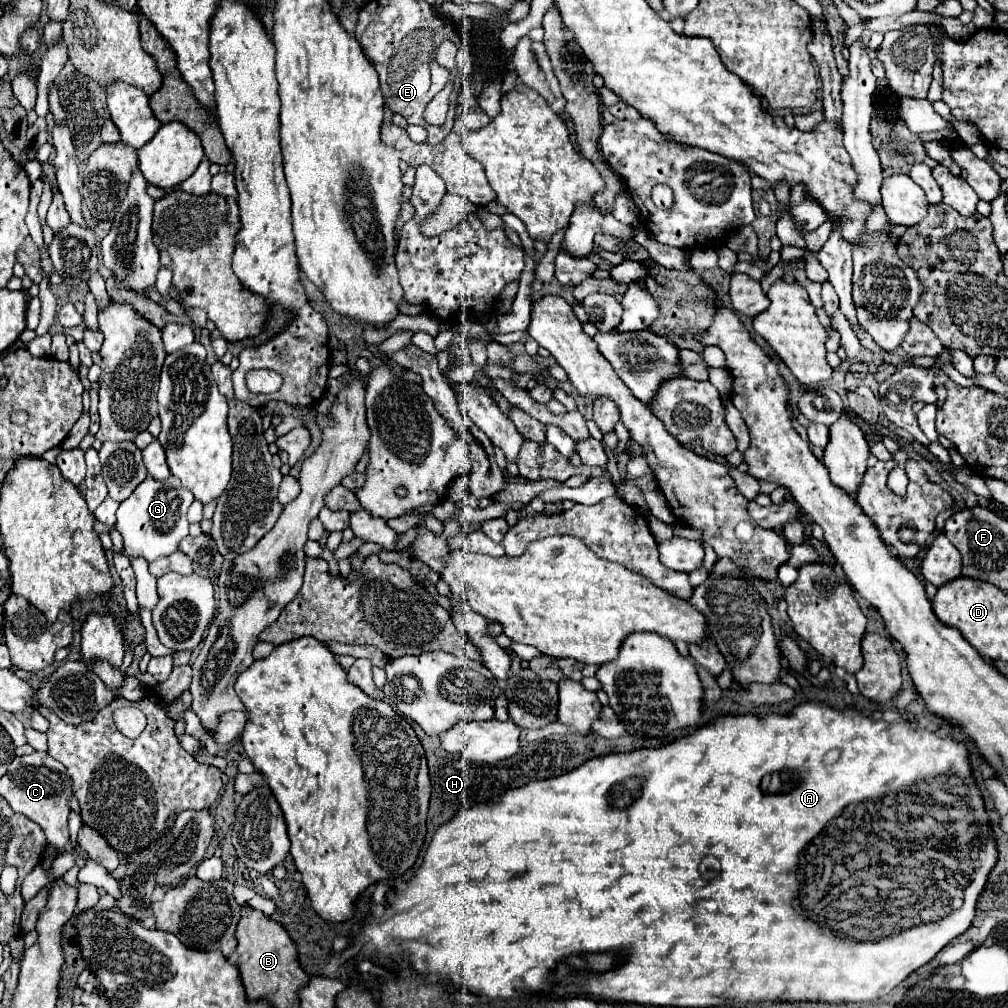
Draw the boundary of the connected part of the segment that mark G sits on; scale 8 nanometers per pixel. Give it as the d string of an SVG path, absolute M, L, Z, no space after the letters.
M147 477L117 509L117 523L115 529L123 537L123 551L129 559L143 557L147 563L153 563L159 557L167 557L179 549L181 539L189 535L189 521L187 509L195 501L193 493L181 487L179 479L165 479L155 481Z

